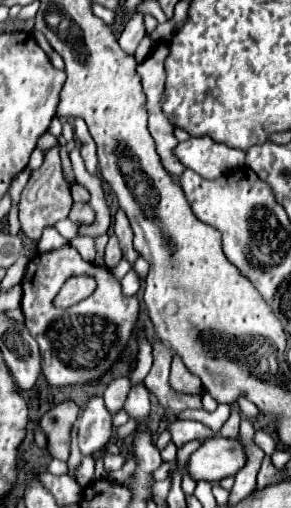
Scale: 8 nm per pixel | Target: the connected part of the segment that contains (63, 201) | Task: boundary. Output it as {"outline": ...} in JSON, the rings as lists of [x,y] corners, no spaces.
{"outline":[[[55,145],[45,153],[43,165],[31,173],[29,183],[25,185],[25,189],[21,193],[21,199],[19,199],[21,233],[25,237],[29,237],[31,241],[37,241],[41,237],[41,231],[47,225],[55,225],[59,219],[67,219],[71,205],[73,205],[73,199],[71,199],[67,181],[61,179],[61,161],[59,161],[59,153],[57,153],[57,145]]]}

